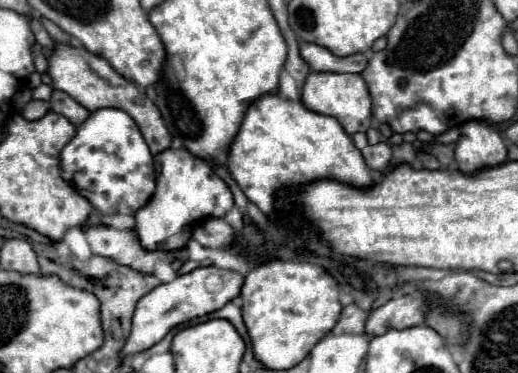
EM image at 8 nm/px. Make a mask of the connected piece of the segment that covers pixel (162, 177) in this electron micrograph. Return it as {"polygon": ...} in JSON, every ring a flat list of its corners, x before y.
{"polygon":[[167,149,155,155,157,189,151,201,135,213,135,233,143,241,143,249,167,249,179,251,187,247,191,225,203,221,203,217,223,217,233,207,233,195,229,187,215,175,211,165,193,157,187,149]]}

